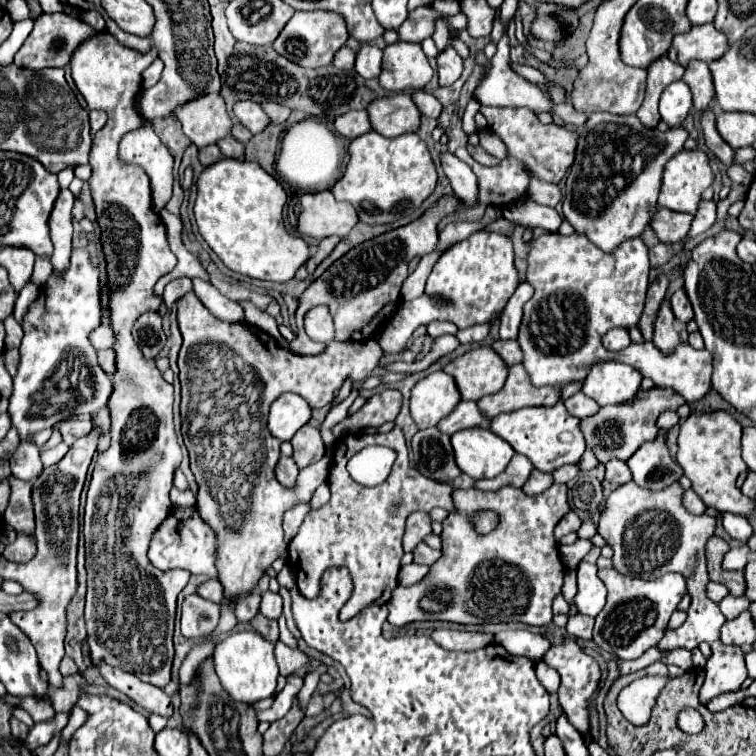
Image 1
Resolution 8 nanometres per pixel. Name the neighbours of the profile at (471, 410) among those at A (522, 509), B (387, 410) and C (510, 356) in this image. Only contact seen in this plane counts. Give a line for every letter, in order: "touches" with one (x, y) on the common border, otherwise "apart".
A: apart
B: apart
C: apart

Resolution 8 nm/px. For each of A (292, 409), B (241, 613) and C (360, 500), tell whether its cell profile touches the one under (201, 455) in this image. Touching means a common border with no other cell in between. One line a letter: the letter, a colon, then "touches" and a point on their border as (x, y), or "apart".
A: touches (275, 400)
B: touches (243, 598)
C: touches (328, 469)

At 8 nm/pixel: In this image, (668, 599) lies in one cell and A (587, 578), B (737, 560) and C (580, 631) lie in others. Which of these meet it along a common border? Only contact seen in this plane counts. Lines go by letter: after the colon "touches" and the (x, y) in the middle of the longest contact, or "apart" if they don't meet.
A: touches (606, 592)
B: apart
C: touches (592, 629)

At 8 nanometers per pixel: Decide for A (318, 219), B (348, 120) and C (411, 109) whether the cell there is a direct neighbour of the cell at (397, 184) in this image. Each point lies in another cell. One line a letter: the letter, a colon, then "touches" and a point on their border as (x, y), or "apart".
A: touches (346, 202)
B: touches (358, 135)
C: touches (393, 136)

